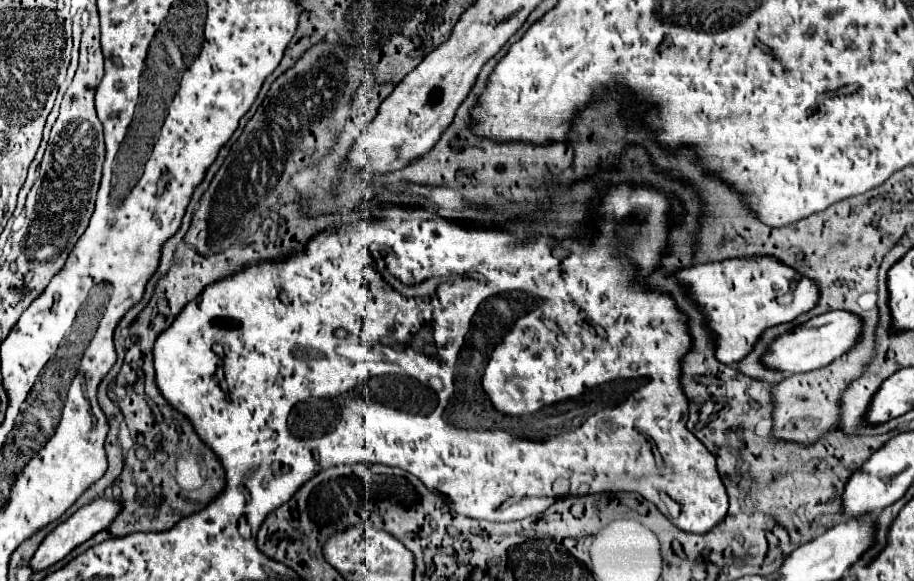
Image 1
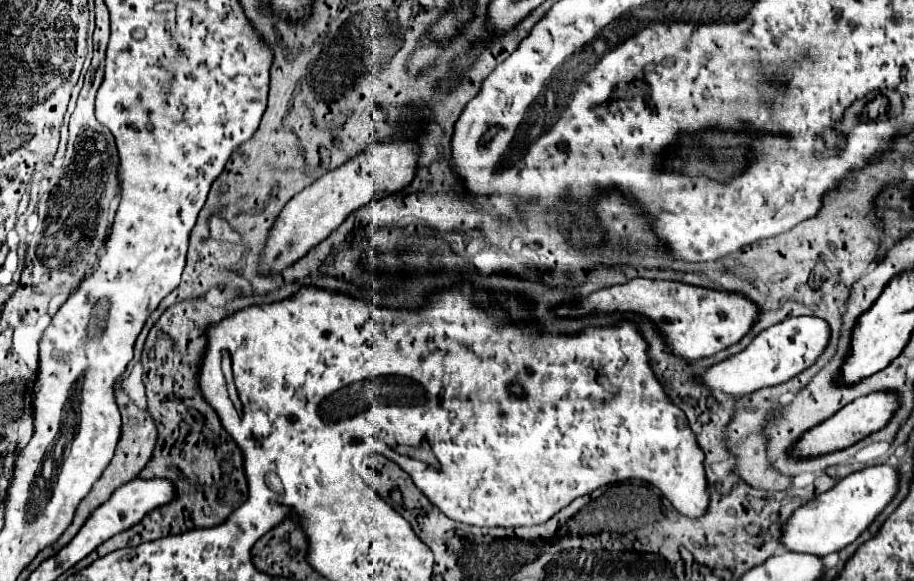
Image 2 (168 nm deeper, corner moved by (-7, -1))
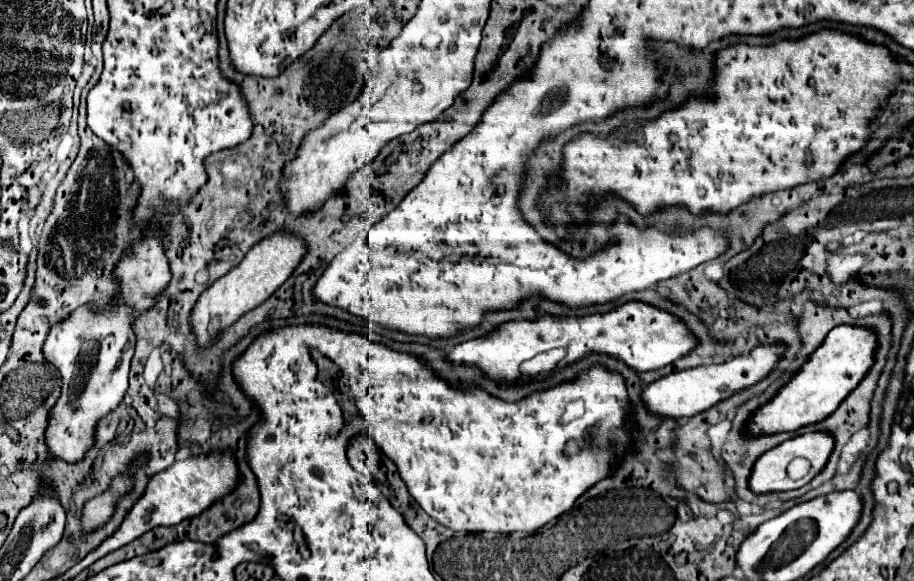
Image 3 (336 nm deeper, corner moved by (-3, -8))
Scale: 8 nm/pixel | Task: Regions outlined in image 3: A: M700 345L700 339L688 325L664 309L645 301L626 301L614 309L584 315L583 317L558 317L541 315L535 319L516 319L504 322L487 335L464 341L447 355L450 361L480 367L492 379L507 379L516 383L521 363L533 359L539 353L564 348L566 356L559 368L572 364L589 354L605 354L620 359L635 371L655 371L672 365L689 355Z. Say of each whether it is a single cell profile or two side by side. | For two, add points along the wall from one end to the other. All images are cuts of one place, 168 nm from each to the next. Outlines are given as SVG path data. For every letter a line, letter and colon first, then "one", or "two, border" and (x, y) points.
A: one

